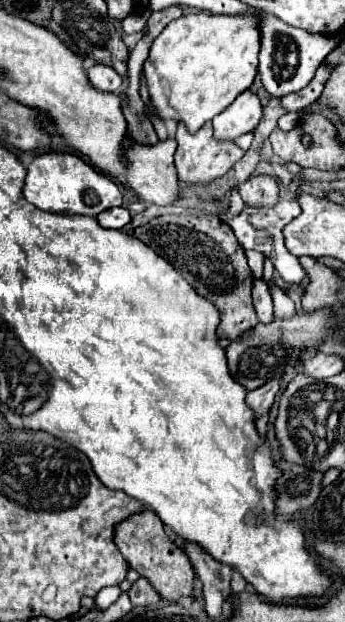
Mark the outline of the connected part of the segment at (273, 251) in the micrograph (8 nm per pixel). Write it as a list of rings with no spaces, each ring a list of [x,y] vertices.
[[[279,201],[273,209],[243,209],[243,213],[231,221],[227,221],[227,225],[233,229],[233,233],[237,235],[239,243],[243,245],[243,249],[247,250],[256,250],[261,252],[264,256],[268,257],[272,264],[275,265],[277,273],[287,281],[287,283],[299,283],[303,279],[307,279],[307,273],[305,269],[301,267],[299,263],[299,258],[293,256],[285,246],[284,237],[283,237],[283,227],[295,219],[295,217],[301,214],[302,210],[299,207],[297,201]]]

